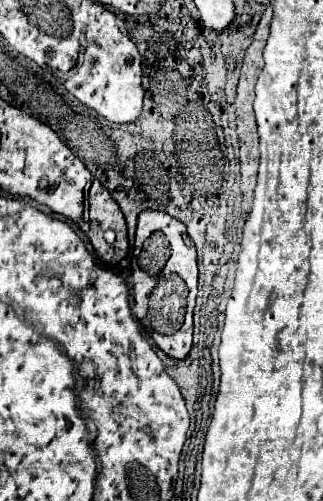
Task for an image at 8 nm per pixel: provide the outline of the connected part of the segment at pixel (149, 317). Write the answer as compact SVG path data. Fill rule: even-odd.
M143 210L137 218L137 234L135 244L143 244L155 230L161 230L171 244L171 258L163 266L155 280L147 278L145 272L131 268L131 292L135 300L135 320L149 332L155 344L169 354L171 358L185 358L191 350L191 334L193 334L193 306L197 296L197 254L191 238L185 232L185 224L177 218L169 216L161 210ZM145 284L145 286L143 286ZM169 344L169 346L167 346Z

